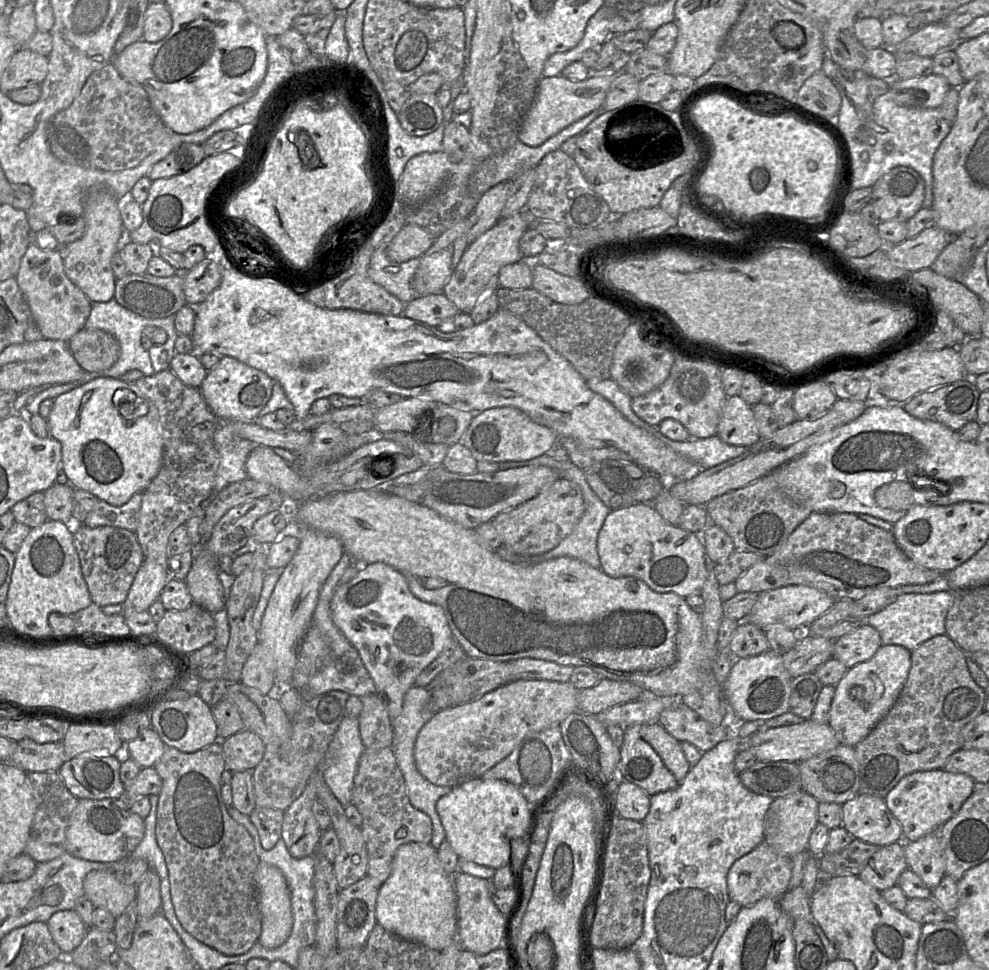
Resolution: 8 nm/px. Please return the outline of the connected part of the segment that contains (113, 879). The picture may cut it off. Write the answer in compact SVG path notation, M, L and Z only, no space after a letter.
M93 870L84 879L84 893L95 908L104 908L117 918L136 900L137 888L120 882L112 870Z

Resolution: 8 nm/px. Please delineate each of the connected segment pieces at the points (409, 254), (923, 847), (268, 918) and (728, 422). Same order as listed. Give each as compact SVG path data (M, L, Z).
M405 224L388 244L386 253L397 263L420 258L429 249L436 238L424 228L415 224Z
M938 832L928 834L903 846L908 869L913 871L931 890L945 876L944 854Z
M261 861L257 865L255 885L261 914L258 942L267 949L274 949L282 945L291 934L291 892L282 871Z
M739 395L727 398L717 436L729 445L744 447L750 447L760 440L752 406Z

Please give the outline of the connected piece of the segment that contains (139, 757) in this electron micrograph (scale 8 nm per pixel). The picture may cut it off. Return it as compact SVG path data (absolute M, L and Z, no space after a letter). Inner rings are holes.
M152 727L145 729L140 736L127 743L128 756L141 768L154 767L166 747Z

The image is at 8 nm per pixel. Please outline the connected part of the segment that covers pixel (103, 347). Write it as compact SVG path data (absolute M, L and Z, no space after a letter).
M86 327L78 331L68 345L78 364L90 373L109 369L121 352L120 344L113 335Z

